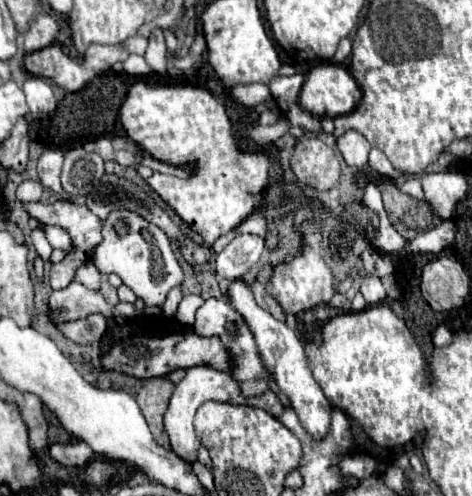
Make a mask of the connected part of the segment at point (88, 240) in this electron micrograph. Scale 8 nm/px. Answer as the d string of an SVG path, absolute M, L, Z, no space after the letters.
M56 200L54 204L48 204L48 206L40 204L40 202L30 202L30 204L24 204L24 208L28 210L28 214L32 218L38 218L42 224L52 224L52 226L64 228L70 234L74 248L70 252L66 252L62 262L50 266L50 286L52 286L52 290L66 288L74 280L76 270L82 264L86 264L88 260L92 260L92 252L96 250L96 244L100 244L100 240L102 240L102 224L104 222L86 204L76 204L76 202L70 202L70 200Z

